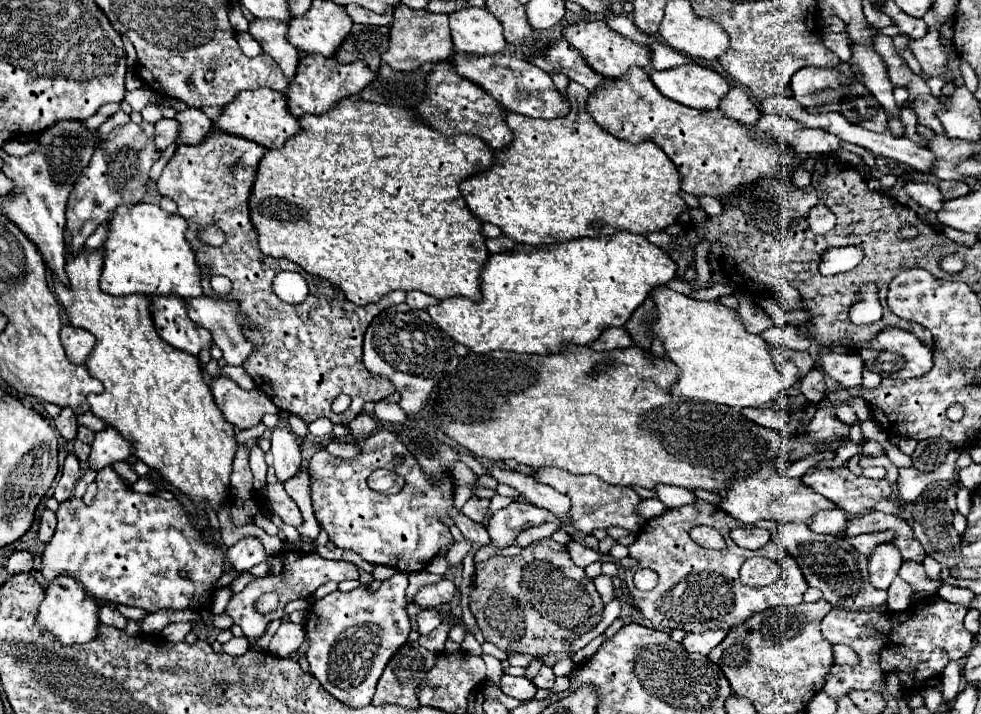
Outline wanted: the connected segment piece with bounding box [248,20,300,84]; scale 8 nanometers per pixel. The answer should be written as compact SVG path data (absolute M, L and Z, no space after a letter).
M256 20L250 24L248 32L260 42L262 50L276 60L276 64L282 68L282 74L286 76L286 80L290 84L296 76L300 54L286 40L288 26L282 22L276 22L276 20Z

